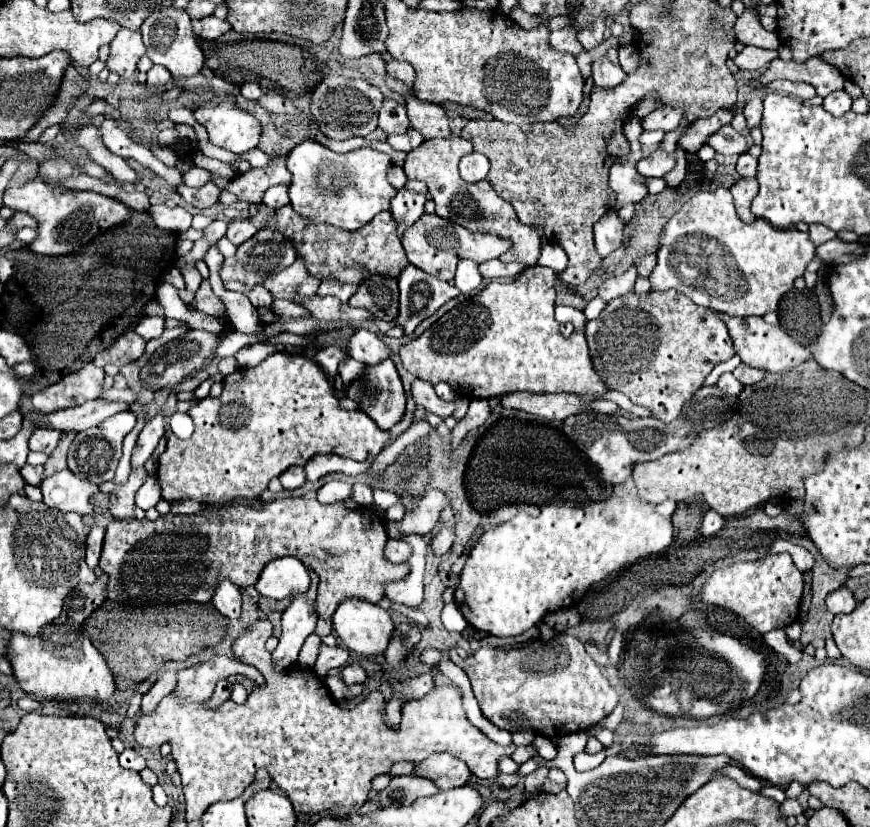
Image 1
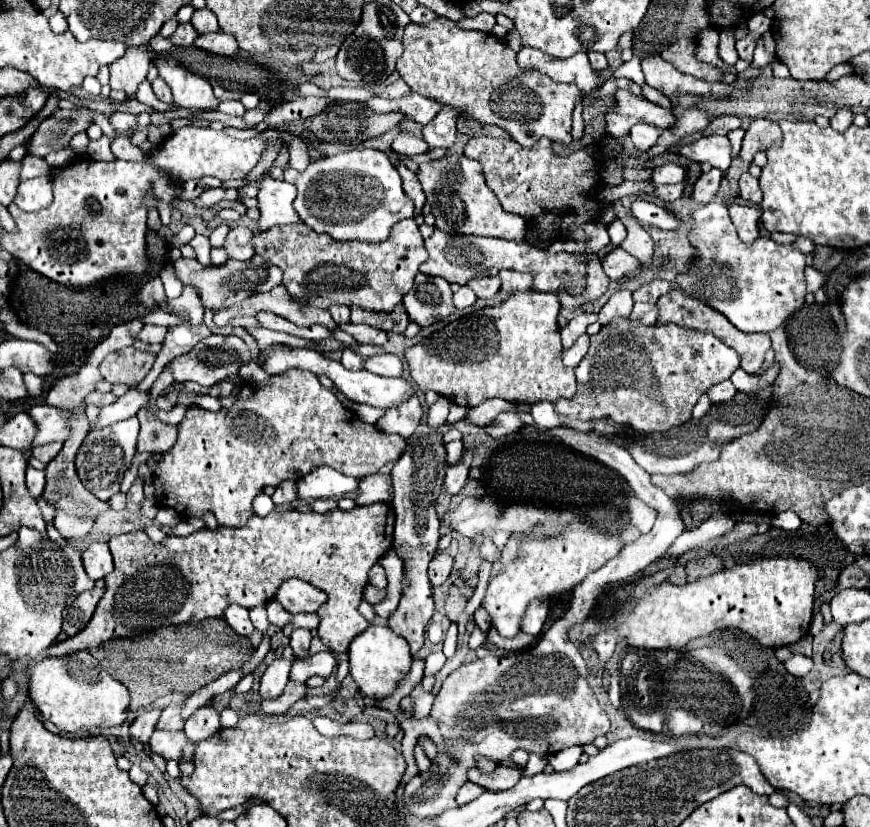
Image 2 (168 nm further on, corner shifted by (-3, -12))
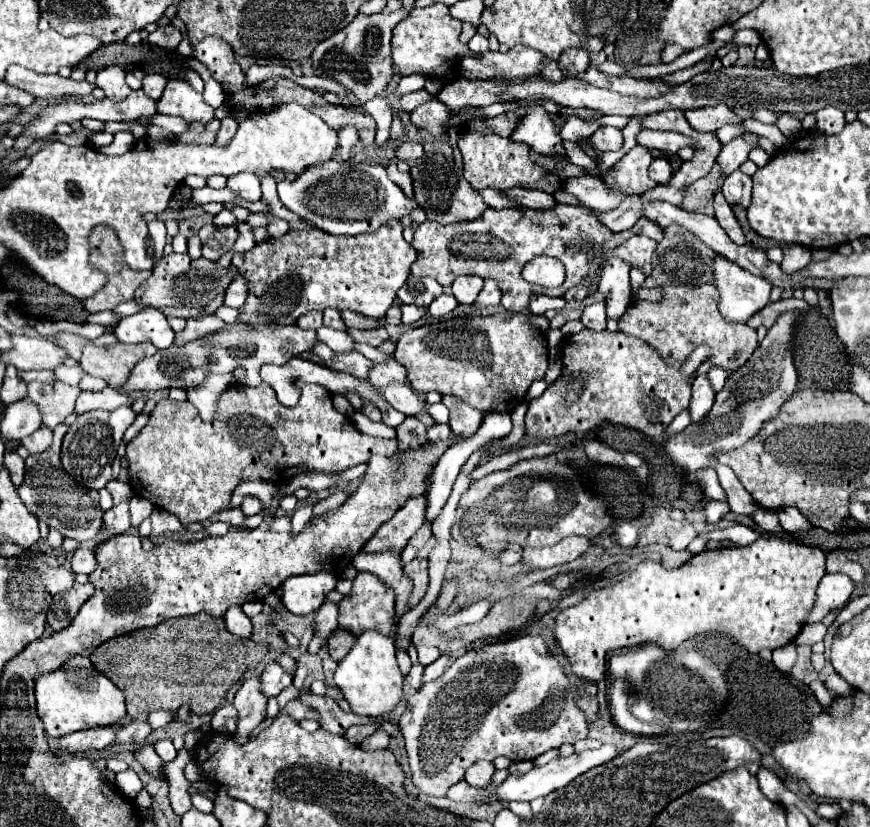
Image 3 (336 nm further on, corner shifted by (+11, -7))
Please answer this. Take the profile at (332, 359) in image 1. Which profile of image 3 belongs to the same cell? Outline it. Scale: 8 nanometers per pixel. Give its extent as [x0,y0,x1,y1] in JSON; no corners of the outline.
[326,351,372,377]

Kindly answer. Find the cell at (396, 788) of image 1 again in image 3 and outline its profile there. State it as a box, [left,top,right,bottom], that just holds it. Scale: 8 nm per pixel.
[398,635,588,797]

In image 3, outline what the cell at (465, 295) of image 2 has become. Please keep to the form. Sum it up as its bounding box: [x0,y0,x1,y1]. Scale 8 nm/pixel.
[428,293,458,317]

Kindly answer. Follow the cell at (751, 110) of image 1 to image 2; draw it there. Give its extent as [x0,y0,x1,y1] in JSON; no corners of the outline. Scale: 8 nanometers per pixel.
[740,118,782,164]

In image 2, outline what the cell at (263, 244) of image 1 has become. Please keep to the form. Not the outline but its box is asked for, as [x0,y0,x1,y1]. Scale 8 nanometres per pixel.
[174,256,282,312]

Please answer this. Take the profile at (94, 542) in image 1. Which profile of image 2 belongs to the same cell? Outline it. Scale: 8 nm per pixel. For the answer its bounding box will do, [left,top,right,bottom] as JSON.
[82,542,114,580]

